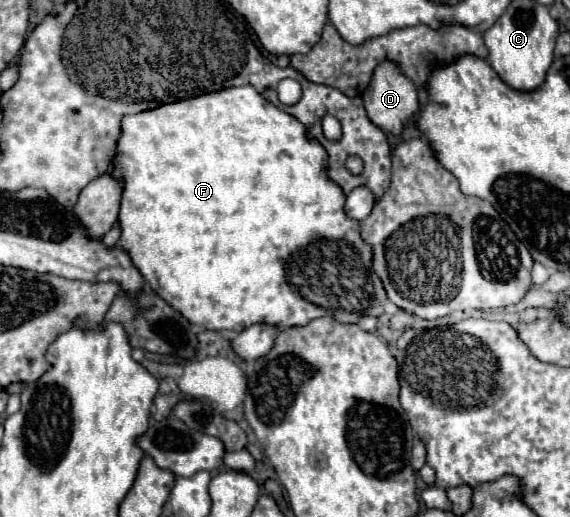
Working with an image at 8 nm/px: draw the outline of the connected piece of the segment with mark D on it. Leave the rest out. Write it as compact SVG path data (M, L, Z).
M391 60L379 62L379 66L373 70L373 78L371 78L367 90L363 92L363 102L365 102L365 110L367 110L367 116L371 118L371 122L377 124L381 130L393 132L393 134L399 134L403 124L407 120L411 120L419 108L417 86L407 76L403 76L399 66Z

